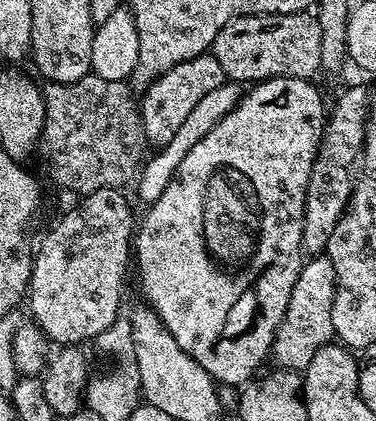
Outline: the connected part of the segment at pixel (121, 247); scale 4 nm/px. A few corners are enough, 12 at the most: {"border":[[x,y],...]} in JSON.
{"border":[[85,194],[37,246],[28,305],[50,343],[120,316],[136,217]]}

